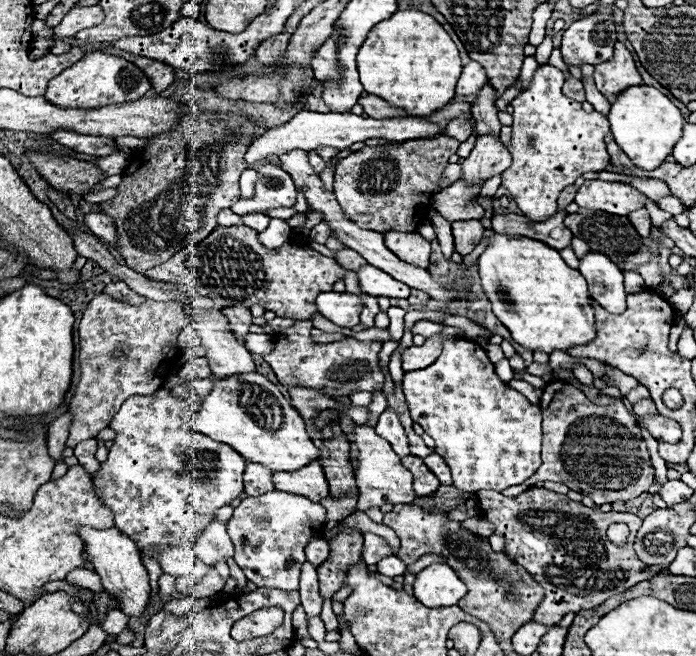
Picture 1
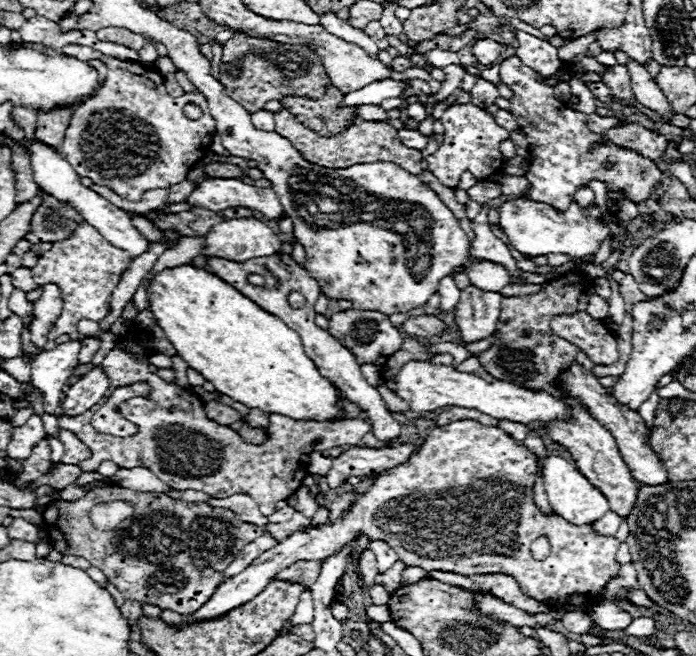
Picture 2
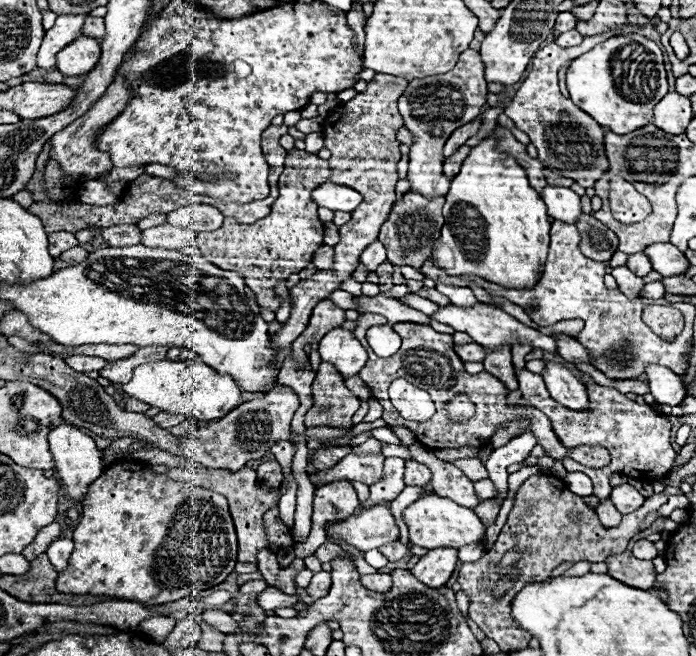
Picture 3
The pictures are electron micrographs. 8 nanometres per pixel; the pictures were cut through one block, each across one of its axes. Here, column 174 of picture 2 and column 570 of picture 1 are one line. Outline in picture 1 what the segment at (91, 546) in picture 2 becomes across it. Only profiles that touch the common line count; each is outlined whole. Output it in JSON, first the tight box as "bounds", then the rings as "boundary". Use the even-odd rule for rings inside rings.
{"bounds":[476,488,650,624],"boundary":[[[530,488],[512,498],[494,490],[480,490],[476,496],[484,518],[496,526],[494,534],[504,536],[508,556],[520,562],[544,586],[546,594],[534,616],[540,624],[558,624],[568,612],[596,608],[604,600],[626,592],[622,584],[630,582],[632,588],[632,584],[650,578],[644,572],[648,566],[638,560],[632,546],[628,548],[626,544],[618,548],[606,538],[610,524],[624,522],[630,526],[630,538],[634,540],[642,518],[632,512],[600,512],[598,508],[588,508],[582,502],[570,500],[566,494],[556,494],[546,488]]]}

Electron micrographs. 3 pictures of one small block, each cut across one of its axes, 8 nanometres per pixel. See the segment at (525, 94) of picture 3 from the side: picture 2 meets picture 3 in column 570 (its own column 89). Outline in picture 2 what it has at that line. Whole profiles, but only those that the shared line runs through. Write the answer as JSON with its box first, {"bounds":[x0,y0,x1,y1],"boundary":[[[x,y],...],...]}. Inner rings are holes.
{"bounds":[60,44,216,202],"boundary":[[[66,44],[62,48],[62,53],[74,56],[78,60],[100,58],[108,66],[107,76],[96,98],[76,108],[76,144],[66,144],[60,148],[62,156],[80,176],[86,176],[94,184],[114,190],[118,196],[130,202],[138,202],[146,190],[166,188],[182,182],[186,178],[186,172],[210,152],[210,142],[212,136],[216,134],[216,120],[210,116],[206,98],[200,92],[184,94],[180,98],[170,98],[166,94],[162,74],[142,66],[140,62],[124,62],[118,58],[104,56],[82,44]],[[186,104],[196,104],[202,110],[202,116],[198,120],[188,118],[184,114]]]}

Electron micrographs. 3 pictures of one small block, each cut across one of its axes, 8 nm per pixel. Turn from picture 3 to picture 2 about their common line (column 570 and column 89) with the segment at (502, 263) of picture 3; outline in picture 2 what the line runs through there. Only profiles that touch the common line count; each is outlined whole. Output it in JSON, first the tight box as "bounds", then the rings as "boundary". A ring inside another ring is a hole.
{"bounds":[26,140,150,258],"boundary":[[[36,140],[36,142],[32,142],[32,144],[30,144],[30,142],[26,144],[26,152],[30,154],[30,164],[32,164],[32,170],[34,170],[34,180],[40,184],[40,188],[42,188],[44,192],[48,192],[50,196],[58,198],[60,202],[70,204],[72,208],[76,208],[76,210],[86,218],[86,222],[88,222],[90,226],[98,228],[98,232],[100,232],[106,240],[110,240],[110,244],[114,244],[116,248],[126,250],[132,258],[134,258],[134,256],[140,256],[142,252],[148,250],[148,246],[150,246],[148,238],[146,238],[144,234],[140,234],[140,232],[132,226],[132,220],[130,220],[130,216],[126,214],[126,210],[116,208],[116,206],[110,204],[106,198],[102,198],[102,196],[98,196],[96,192],[92,192],[92,190],[88,190],[86,186],[82,186],[82,184],[80,184],[80,176],[72,170],[72,166],[70,166],[56,150],[52,150],[52,148],[48,148],[46,144],[42,144],[42,142]]]}

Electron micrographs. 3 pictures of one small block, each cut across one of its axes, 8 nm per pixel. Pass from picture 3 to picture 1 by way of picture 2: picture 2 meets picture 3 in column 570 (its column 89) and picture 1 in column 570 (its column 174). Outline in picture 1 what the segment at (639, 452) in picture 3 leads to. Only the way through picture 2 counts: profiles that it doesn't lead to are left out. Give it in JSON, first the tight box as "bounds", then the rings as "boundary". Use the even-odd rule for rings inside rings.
{"bounds":[502,380,654,506],"boundary":[[[552,380],[544,388],[540,408],[544,414],[542,466],[526,482],[506,488],[502,494],[518,496],[538,482],[550,480],[566,484],[570,490],[590,496],[596,506],[602,506],[616,500],[634,500],[642,492],[648,492],[648,488],[654,484],[654,468],[646,442],[640,434],[640,426],[620,398],[608,406],[596,406],[572,384],[564,380]]]}

